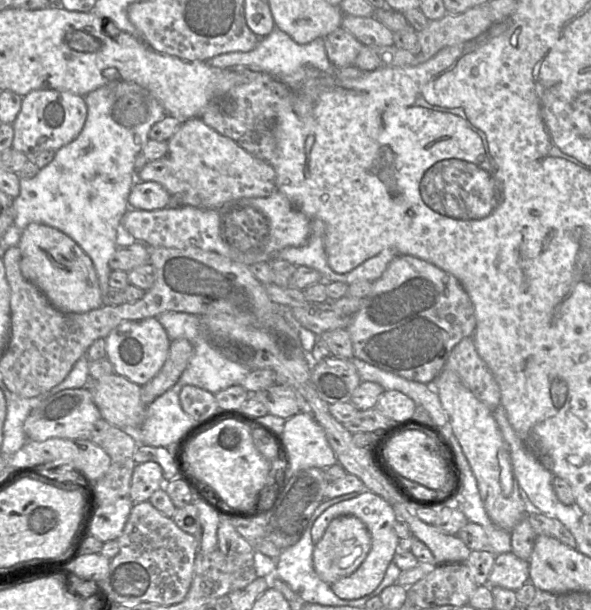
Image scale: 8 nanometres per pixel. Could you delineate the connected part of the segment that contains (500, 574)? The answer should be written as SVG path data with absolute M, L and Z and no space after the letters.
M511 551L496 555L488 577L488 586L518 590L529 581L529 560L518 558Z

